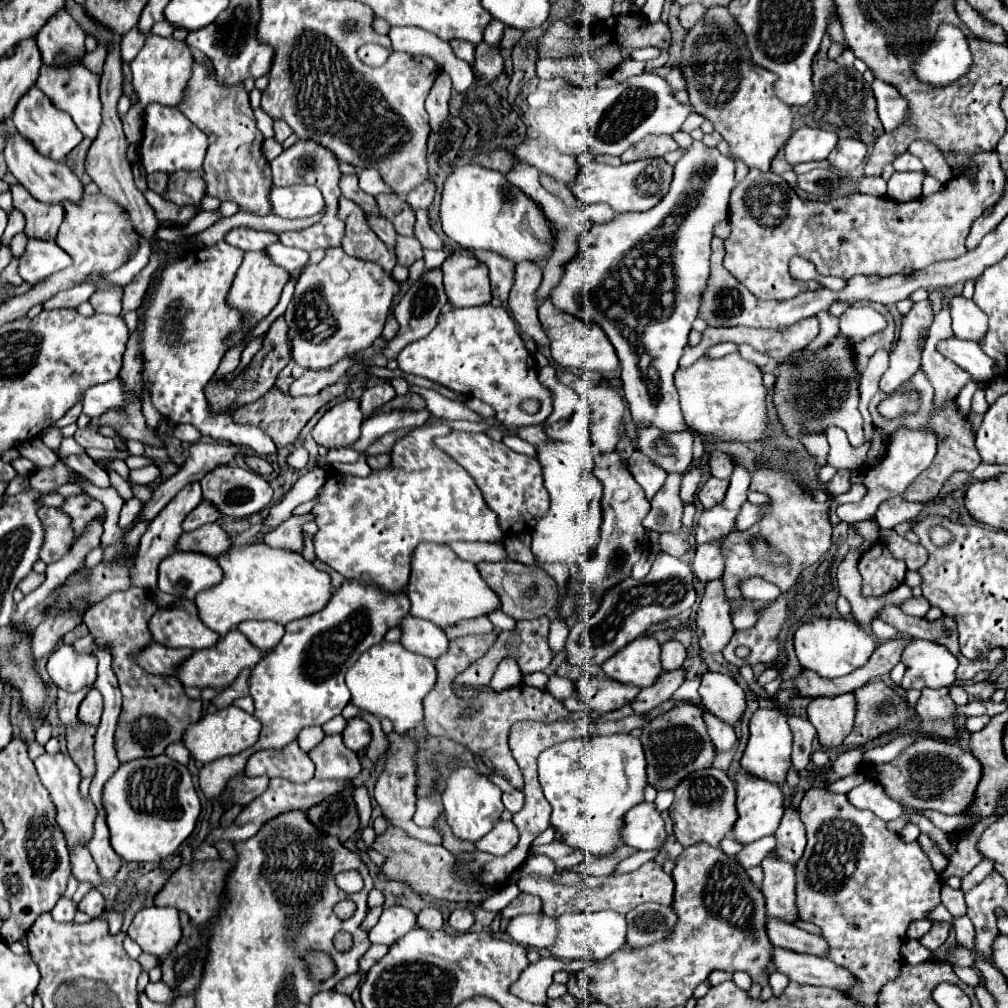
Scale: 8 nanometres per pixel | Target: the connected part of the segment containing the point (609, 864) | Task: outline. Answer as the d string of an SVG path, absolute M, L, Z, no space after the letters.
M605 858L603 860L587 860L579 866L575 866L573 872L579 872L583 876L607 876L607 874L613 872L615 866L617 866L617 862L605 860Z

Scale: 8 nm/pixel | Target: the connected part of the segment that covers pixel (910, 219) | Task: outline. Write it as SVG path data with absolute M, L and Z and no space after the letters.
M981 152L981 162L987 166L977 176L977 184L969 186L965 178L947 180L941 190L927 198L917 198L911 202L895 202L887 196L863 196L863 194L847 194L835 196L829 202L799 198L793 188L785 184L785 180L773 172L757 172L755 168L733 188L731 192L731 236L725 240L725 268L757 298L761 300L789 300L803 290L817 288L813 282L797 282L789 274L789 260L793 256L803 256L813 262L817 272L823 276L839 276L851 278L855 274L863 276L895 276L895 274L911 274L915 270L923 270L933 262L953 260L967 252L965 238L971 230L971 224L983 214L983 210L991 208L1003 194L1007 176L999 166L997 152Z

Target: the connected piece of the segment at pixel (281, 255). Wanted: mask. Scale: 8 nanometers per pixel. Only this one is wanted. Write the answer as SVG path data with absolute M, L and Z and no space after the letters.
M281 242L269 244L269 246L265 248L265 254L271 258L271 262L273 262L275 266L281 266L281 268L287 270L287 272L305 266L307 260L309 260L309 256L307 256L305 252L301 252L301 250L297 250L297 248L289 248L289 246L281 244Z

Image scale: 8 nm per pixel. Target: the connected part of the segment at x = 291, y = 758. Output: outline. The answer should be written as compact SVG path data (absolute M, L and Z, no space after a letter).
M297 742L287 744L283 750L259 750L249 756L245 774L247 776L269 776L269 778L285 778L291 782L309 782L313 778L313 762L299 748Z

